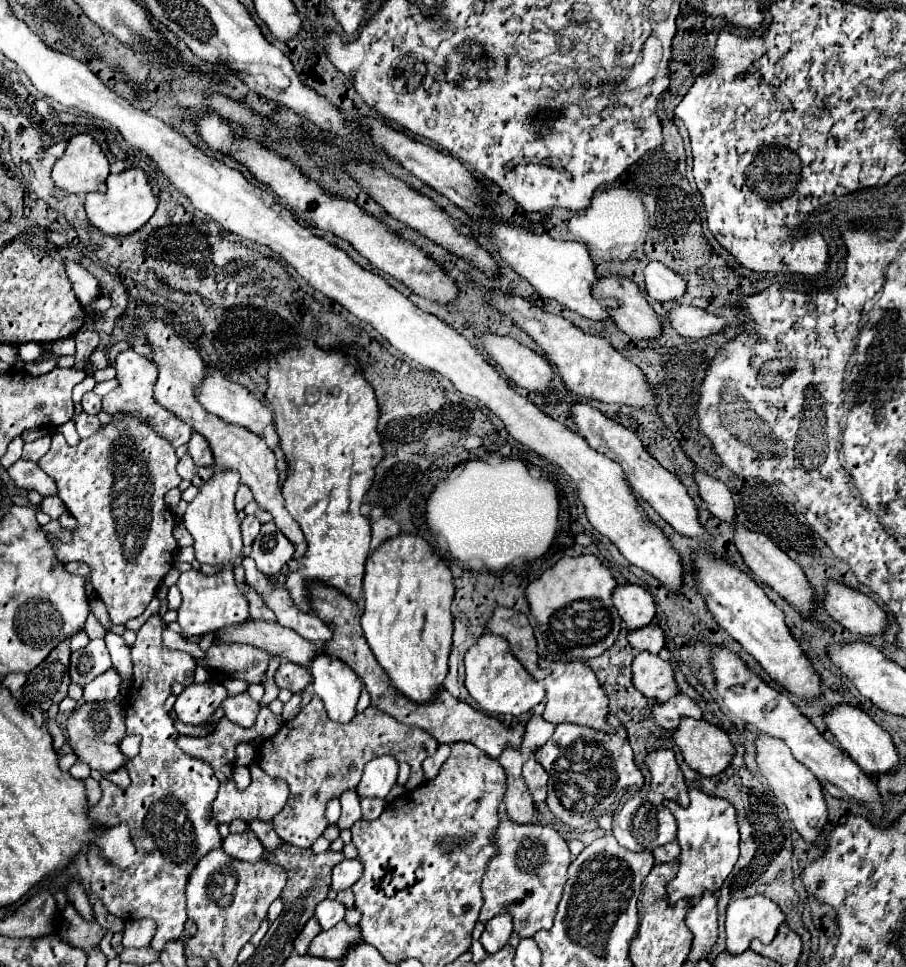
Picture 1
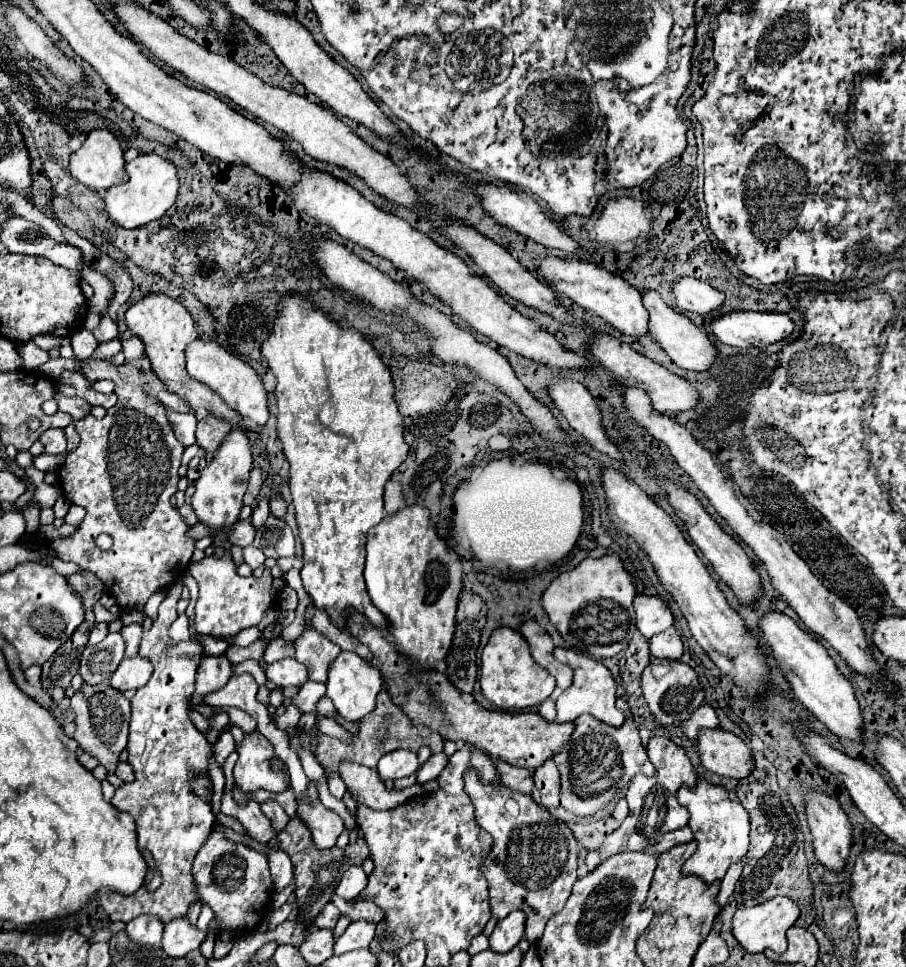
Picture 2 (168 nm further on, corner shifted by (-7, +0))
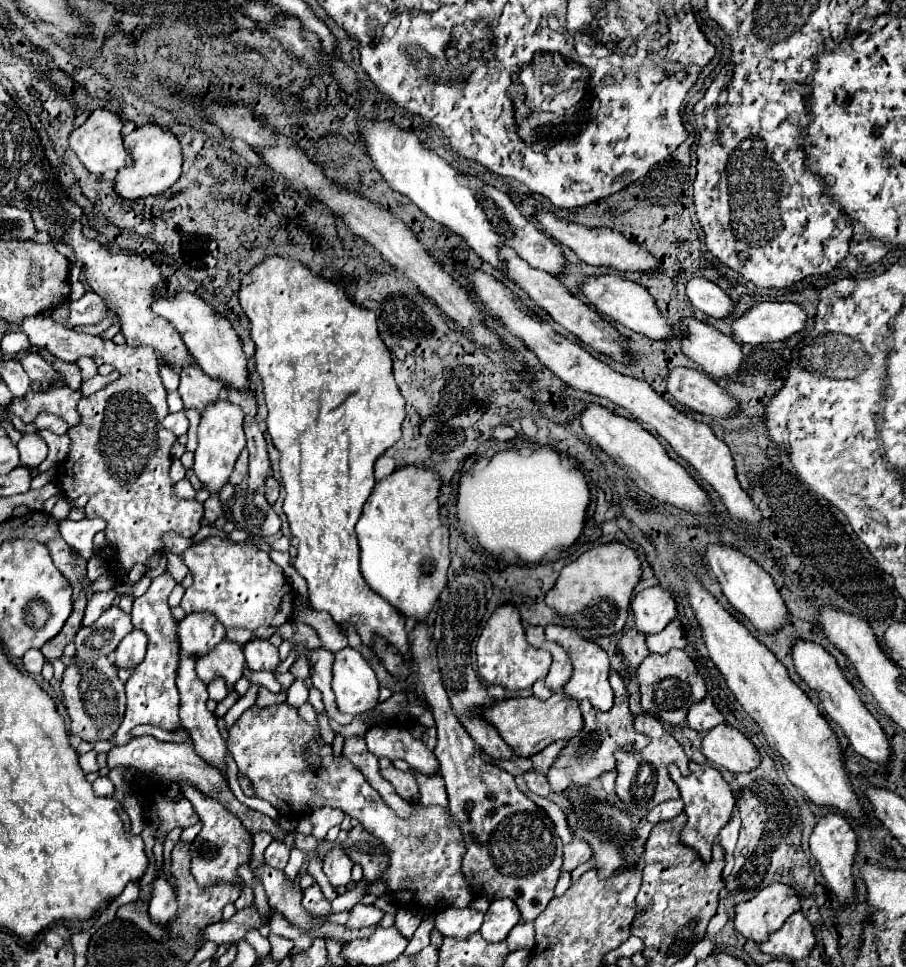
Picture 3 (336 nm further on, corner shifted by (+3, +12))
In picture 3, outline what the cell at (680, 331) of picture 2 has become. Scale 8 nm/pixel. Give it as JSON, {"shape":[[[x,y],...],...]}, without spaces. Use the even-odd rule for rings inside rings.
{"shape":[[[688,318],[682,338],[682,352],[692,358],[714,380],[726,380],[740,372],[744,362],[742,346],[710,324]]]}

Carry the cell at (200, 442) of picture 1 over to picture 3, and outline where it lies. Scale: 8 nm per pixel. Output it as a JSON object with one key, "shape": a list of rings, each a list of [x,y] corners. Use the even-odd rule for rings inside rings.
{"shape":[[[188,364],[180,372],[178,392],[184,400],[184,408],[196,408],[202,412],[212,400],[218,400],[222,386],[222,380],[214,380],[204,374],[198,364]]]}

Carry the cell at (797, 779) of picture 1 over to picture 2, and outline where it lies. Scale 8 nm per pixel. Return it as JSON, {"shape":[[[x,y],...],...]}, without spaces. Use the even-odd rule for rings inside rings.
{"shape":[[[810,790],[806,794],[806,822],[812,834],[812,846],[814,846],[814,854],[820,860],[820,864],[824,864],[830,870],[842,870],[844,862],[848,858],[848,848],[852,846],[852,824],[848,820],[848,816],[844,814],[844,810],[840,808],[838,800],[826,792],[818,792],[818,790]]]}

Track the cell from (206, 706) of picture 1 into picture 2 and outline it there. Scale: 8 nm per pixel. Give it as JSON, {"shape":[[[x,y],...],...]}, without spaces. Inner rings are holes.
{"shape":[[[224,654],[216,656],[216,658],[206,656],[198,666],[194,696],[204,698],[206,694],[224,688],[228,684],[230,676],[232,676],[232,664],[226,660]]]}

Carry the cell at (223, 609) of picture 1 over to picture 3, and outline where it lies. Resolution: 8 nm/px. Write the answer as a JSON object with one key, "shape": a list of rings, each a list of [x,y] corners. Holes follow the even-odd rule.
{"shape":[[[206,538],[204,542],[188,548],[182,554],[184,564],[188,566],[188,570],[194,576],[194,584],[184,592],[184,598],[180,602],[180,608],[184,608],[184,612],[212,612],[218,616],[218,620],[226,626],[226,628],[248,628],[250,632],[254,632],[260,626],[280,626],[284,622],[288,622],[292,618],[292,608],[294,608],[294,590],[290,586],[290,582],[286,580],[282,568],[278,564],[274,564],[268,556],[268,552],[258,550],[252,544],[244,544],[238,542],[234,544],[228,538]],[[286,600],[286,614],[282,616],[282,606]]]}

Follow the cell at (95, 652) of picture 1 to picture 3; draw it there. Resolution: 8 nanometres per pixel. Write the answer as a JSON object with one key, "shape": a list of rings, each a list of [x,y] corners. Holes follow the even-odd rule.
{"shape":[[[120,606],[108,608],[92,626],[84,626],[76,634],[74,660],[94,660],[98,656],[112,654],[132,628],[130,614],[120,610]]]}

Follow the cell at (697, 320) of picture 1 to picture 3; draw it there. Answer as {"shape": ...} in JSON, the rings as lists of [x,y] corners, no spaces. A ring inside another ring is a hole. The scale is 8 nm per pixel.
{"shape":[[[760,302],[742,318],[734,320],[732,338],[742,344],[782,342],[802,332],[806,326],[806,312],[792,302]]]}

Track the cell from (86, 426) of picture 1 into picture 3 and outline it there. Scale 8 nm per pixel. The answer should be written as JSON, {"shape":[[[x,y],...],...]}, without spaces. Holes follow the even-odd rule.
{"shape":[[[34,352],[22,354],[22,356],[20,356],[20,364],[22,364],[22,368],[26,370],[26,374],[30,376],[30,380],[42,380],[42,382],[52,382],[52,380],[56,380],[54,368],[52,368],[42,356],[38,356],[38,354],[34,354]]]}

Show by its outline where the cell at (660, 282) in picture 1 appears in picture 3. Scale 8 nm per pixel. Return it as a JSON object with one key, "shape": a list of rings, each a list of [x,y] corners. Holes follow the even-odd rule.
{"shape":[[[692,278],[686,284],[686,296],[690,298],[692,306],[702,310],[712,318],[728,318],[734,312],[734,302],[706,278]]]}

